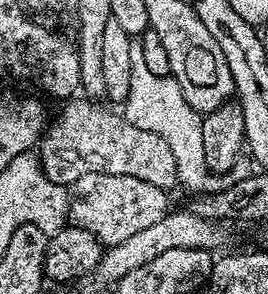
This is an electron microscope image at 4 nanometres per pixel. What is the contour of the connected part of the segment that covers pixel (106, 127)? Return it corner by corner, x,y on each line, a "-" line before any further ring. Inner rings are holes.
69,100
64,103
61,115
50,121
47,133
39,143
41,170
56,186
68,187
69,183
87,176
91,172
135,176
147,184
166,192
178,185
179,175
175,164
175,152
167,140
155,132
135,128
120,113
112,114
103,105
92,100

